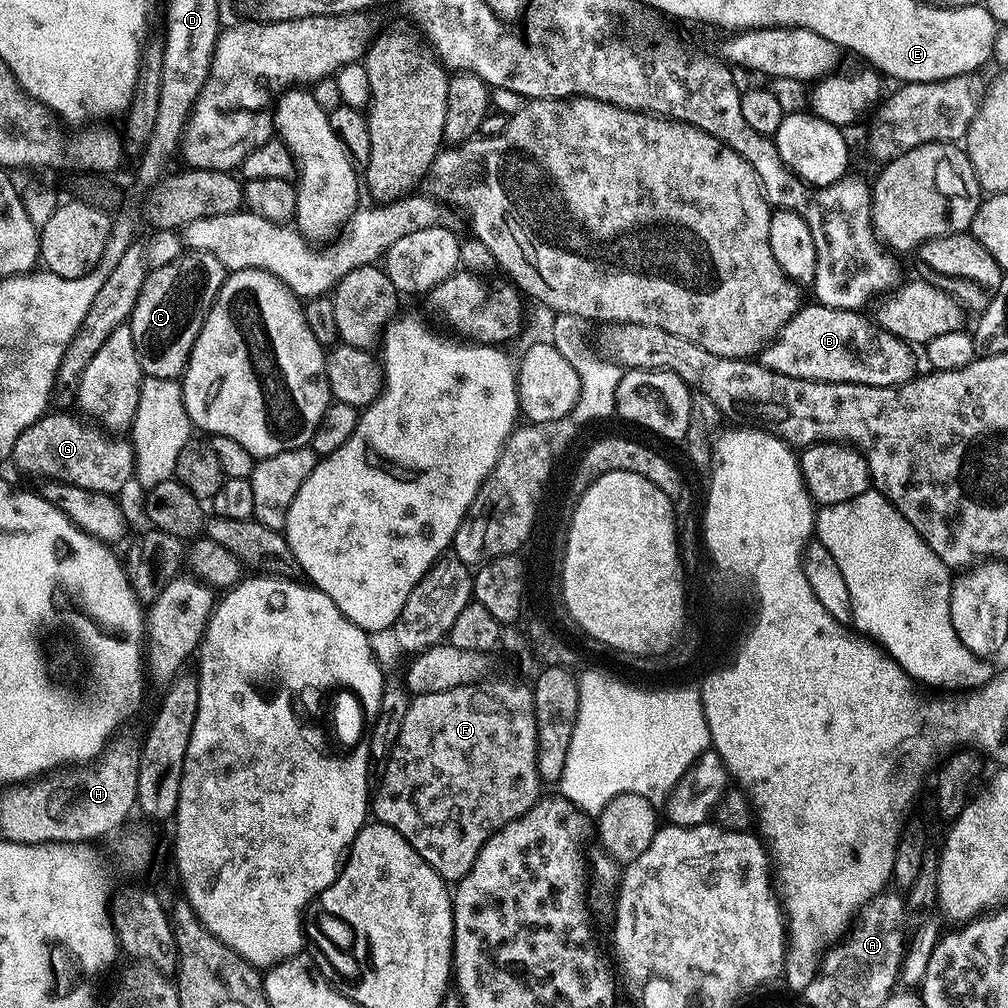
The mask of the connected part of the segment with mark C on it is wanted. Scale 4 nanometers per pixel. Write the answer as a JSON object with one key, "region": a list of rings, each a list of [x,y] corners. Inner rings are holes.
{"region":[[[195,250],[181,254],[177,260],[166,266],[152,268],[149,271],[146,282],[142,286],[142,294],[138,294],[130,317],[134,334],[134,350],[138,350],[140,370],[145,377],[153,376],[170,380],[183,377],[194,342],[202,330],[204,319],[208,317],[208,311],[212,309],[212,303],[216,301],[216,296],[220,293],[225,279],[226,270],[222,262],[218,262],[218,258],[214,258],[209,252]]]}

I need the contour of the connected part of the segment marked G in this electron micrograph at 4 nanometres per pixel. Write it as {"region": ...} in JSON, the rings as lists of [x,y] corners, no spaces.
{"region":[[[54,412],[41,416],[26,430],[22,430],[22,434],[18,434],[18,442],[14,442],[10,457],[11,463],[16,463],[26,472],[34,472],[35,477],[61,480],[91,492],[117,494],[128,483],[133,483],[136,458],[131,439],[124,437],[123,440],[120,437],[123,435],[113,434],[95,423],[83,424],[79,415]]]}

